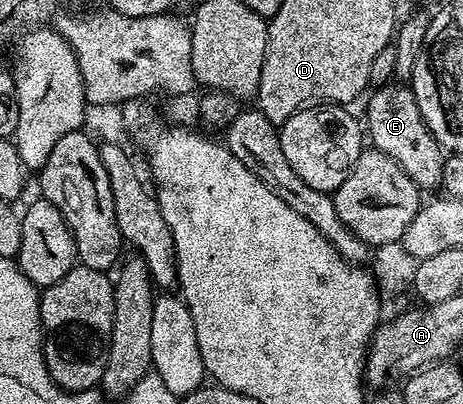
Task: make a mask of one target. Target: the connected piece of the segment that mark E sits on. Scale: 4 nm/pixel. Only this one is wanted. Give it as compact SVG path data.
M387 85L373 92L370 104L366 107L364 127L373 150L384 153L408 173L408 177L423 192L437 188L442 182L444 169L444 148L436 141L436 137L428 129L424 117L420 113L420 105L416 105L413 90L406 85Z

